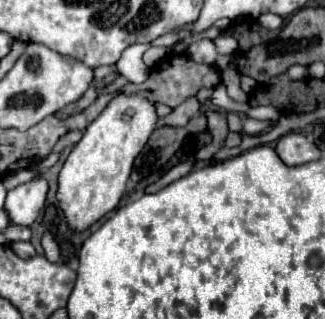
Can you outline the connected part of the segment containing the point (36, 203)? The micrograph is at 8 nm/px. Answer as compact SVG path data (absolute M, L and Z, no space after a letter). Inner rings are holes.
M34 178L30 182L18 184L6 196L6 212L12 218L12 224L30 226L38 212L42 210L48 194L48 182L44 178Z

